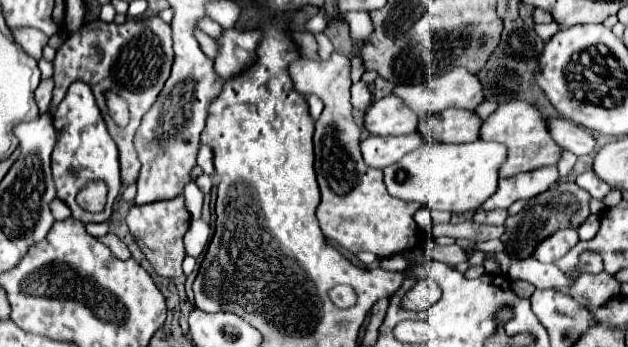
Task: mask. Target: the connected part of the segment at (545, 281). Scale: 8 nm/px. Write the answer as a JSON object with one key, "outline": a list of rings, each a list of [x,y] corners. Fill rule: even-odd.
{"outline":[[[473,253],[469,257],[469,265],[483,263],[485,257],[495,257],[501,263],[501,273],[509,279],[523,279],[533,283],[537,289],[553,289],[553,287],[571,287],[575,279],[569,279],[557,265],[543,265],[531,259],[513,259],[507,253]]]}

